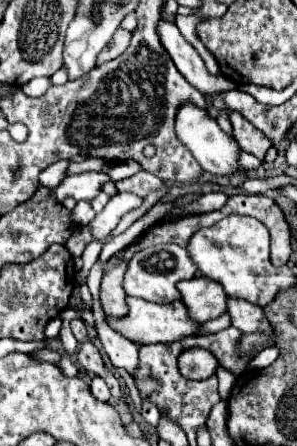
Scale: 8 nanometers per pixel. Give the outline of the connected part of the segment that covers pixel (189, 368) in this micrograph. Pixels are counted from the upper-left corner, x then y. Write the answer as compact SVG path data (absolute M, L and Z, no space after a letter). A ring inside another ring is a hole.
M188 349L178 357L178 365L180 365L180 373L186 379L194 379L194 381L204 381L212 375L216 375L218 369L218 359L206 351L206 349Z

